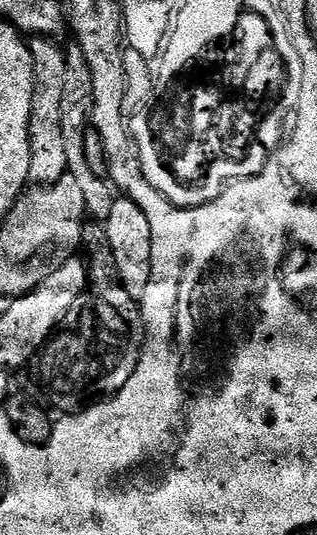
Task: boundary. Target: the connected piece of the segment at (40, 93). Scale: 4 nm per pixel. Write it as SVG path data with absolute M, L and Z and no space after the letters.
M36 37L31 40L34 73L34 93L30 105L30 173L33 184L43 185L58 181L69 174L66 155L66 137L62 129L62 89L66 86L65 48L56 44L52 37Z

